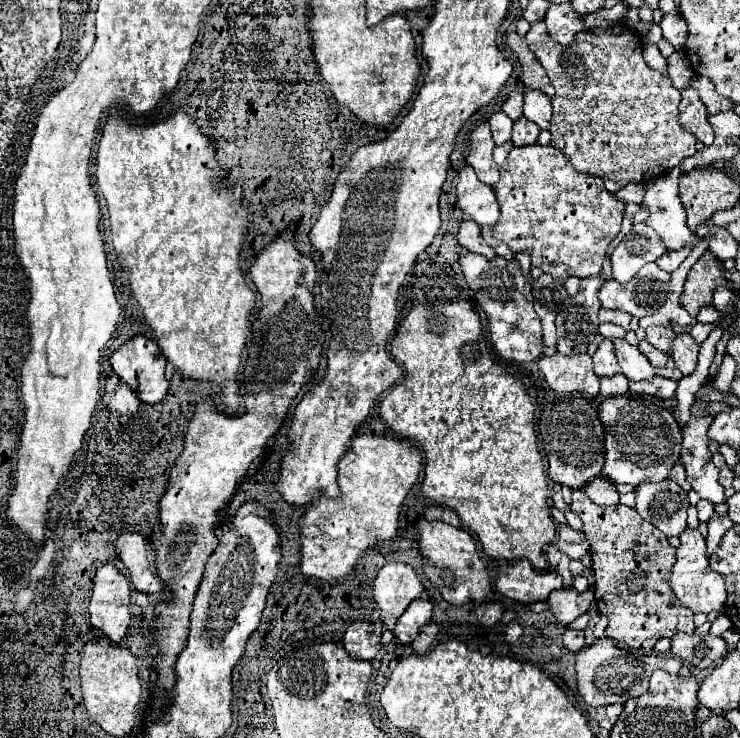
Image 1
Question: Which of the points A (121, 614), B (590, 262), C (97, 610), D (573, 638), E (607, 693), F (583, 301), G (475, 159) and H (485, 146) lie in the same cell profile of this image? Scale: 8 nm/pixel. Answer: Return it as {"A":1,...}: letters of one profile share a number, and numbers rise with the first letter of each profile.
{"A":1,"B":2,"C":1,"D":3,"E":4,"F":5,"G":6,"H":6}

